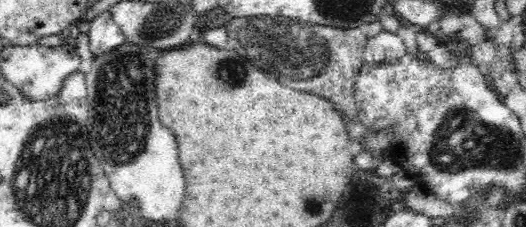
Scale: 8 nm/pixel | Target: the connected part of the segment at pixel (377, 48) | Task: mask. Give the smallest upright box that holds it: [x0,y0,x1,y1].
[363,30,406,64]

